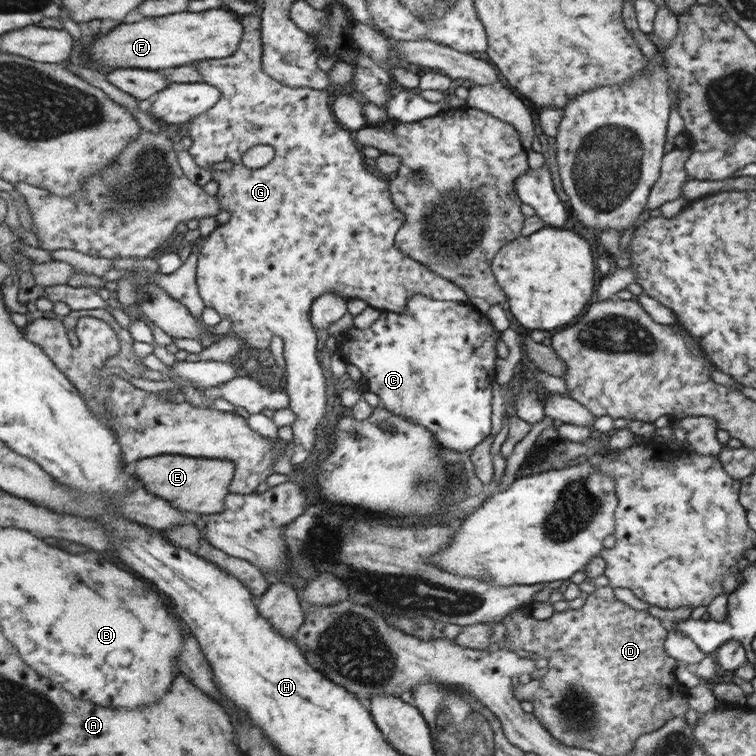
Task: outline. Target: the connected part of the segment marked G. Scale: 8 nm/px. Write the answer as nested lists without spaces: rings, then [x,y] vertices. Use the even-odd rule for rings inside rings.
[[[232,12],[242,24],[242,36],[239,46],[233,55],[226,56],[221,59],[197,60],[189,65],[195,65],[198,71],[201,71],[204,76],[204,81],[214,86],[220,92],[220,99],[207,112],[201,116],[196,116],[189,121],[188,132],[189,136],[194,140],[192,147],[188,151],[195,164],[203,169],[211,168],[215,162],[229,161],[232,165],[228,170],[208,170],[210,171],[210,179],[217,182],[217,193],[215,198],[220,204],[220,210],[229,213],[229,220],[225,224],[218,224],[209,237],[204,239],[197,265],[197,282],[200,290],[200,295],[203,297],[207,307],[212,308],[217,312],[222,320],[228,320],[231,324],[230,330],[235,335],[245,339],[248,343],[247,349],[257,348],[264,349],[268,347],[272,336],[279,336],[283,342],[282,355],[285,362],[283,369],[283,383],[285,392],[288,394],[289,404],[287,409],[294,414],[293,422],[290,424],[293,438],[293,448],[289,462],[291,465],[299,464],[311,453],[313,444],[315,444],[315,426],[321,422],[321,416],[325,412],[325,376],[323,370],[317,362],[317,350],[315,350],[315,329],[311,323],[311,307],[315,299],[324,292],[333,291],[346,299],[360,298],[364,300],[368,307],[383,310],[385,312],[393,312],[401,314],[405,313],[407,308],[407,300],[411,295],[422,294],[430,297],[433,300],[466,302],[467,296],[461,287],[453,284],[452,281],[445,280],[437,273],[429,270],[424,264],[413,260],[412,257],[405,256],[395,246],[396,232],[404,224],[404,214],[396,209],[395,203],[392,201],[392,192],[389,192],[390,180],[385,180],[385,176],[377,176],[377,172],[369,172],[369,163],[366,163],[365,154],[361,154],[363,150],[362,144],[355,142],[356,136],[353,136],[353,131],[350,128],[341,128],[341,121],[337,120],[336,113],[333,112],[332,102],[334,95],[326,90],[313,90],[311,88],[291,88],[286,84],[281,84],[273,80],[268,74],[265,74],[260,69],[261,43],[259,40],[260,32],[260,16],[258,13],[237,15]],[[262,144],[272,146],[274,148],[273,158],[261,168],[249,170],[241,164],[242,154],[252,146]]]

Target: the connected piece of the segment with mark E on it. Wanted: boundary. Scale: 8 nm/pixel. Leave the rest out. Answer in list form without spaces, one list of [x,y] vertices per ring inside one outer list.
[[[161,455],[137,464],[137,478],[143,480],[145,488],[165,500],[175,508],[199,514],[219,513],[225,507],[225,494],[230,488],[236,466],[233,461],[195,458],[180,455]]]

